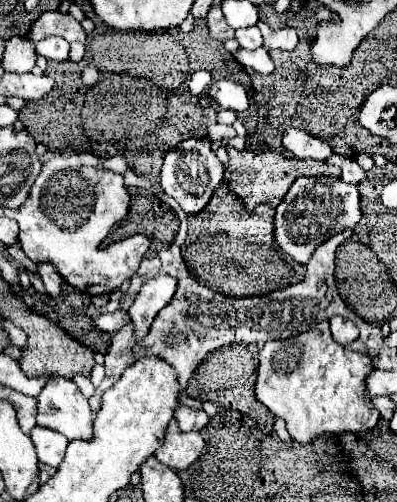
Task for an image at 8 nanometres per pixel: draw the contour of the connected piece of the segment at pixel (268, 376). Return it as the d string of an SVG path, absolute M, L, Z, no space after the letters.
M319 322L313 330L287 340L267 342L261 350L257 398L287 422L287 430L297 442L313 442L315 436L371 430L379 416L373 406L365 380L373 372L367 354L343 348L331 338L329 322Z

